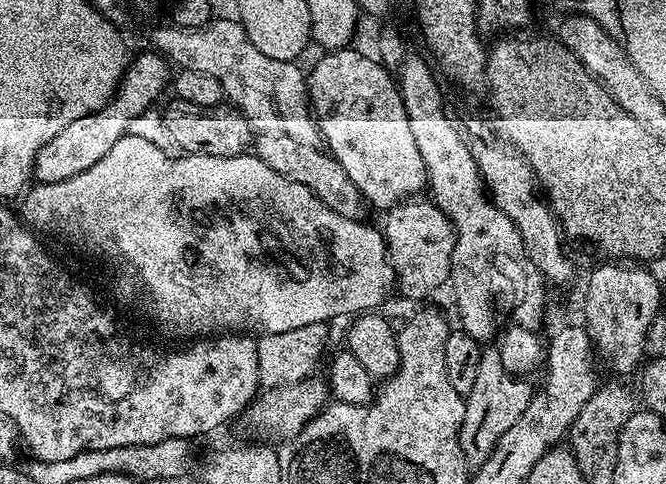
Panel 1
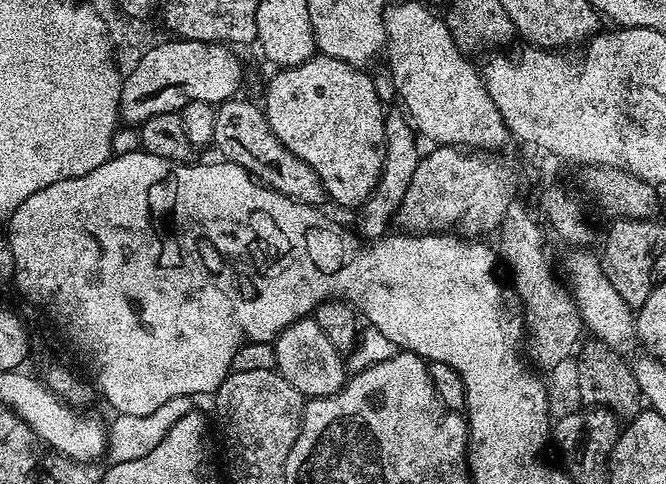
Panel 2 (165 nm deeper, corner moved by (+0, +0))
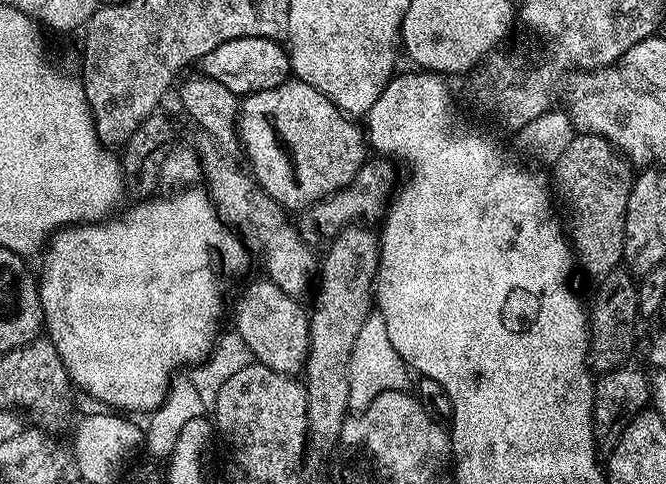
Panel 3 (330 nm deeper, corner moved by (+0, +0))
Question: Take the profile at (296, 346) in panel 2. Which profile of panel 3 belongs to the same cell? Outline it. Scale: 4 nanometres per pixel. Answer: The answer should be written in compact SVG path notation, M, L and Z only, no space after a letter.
M267 278L256 280L244 292L240 300L240 309L236 312L235 331L246 338L253 357L259 363L275 372L296 374L303 369L308 359L308 321L309 313L304 312L301 301L294 296L287 296L274 282Z

